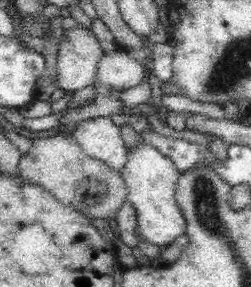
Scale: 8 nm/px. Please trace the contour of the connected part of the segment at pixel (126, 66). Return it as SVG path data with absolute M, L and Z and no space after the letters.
M122 49L104 54L97 64L96 86L133 89L147 78L146 69Z

